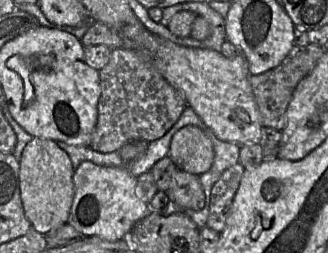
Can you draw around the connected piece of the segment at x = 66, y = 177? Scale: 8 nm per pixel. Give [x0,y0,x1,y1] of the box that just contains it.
[19,137,74,235]

